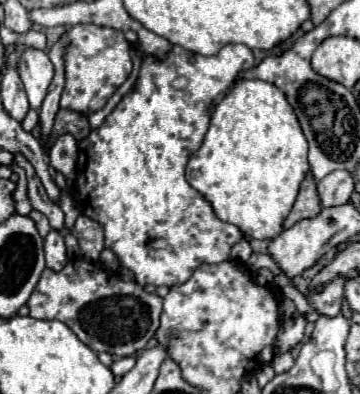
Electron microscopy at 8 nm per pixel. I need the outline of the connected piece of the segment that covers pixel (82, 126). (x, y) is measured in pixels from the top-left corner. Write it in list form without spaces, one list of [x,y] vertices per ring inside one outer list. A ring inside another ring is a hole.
[[[61,108],[57,112],[57,118],[55,118],[55,126],[53,126],[53,136],[51,140],[47,142],[47,146],[53,144],[53,140],[61,134],[73,134],[75,140],[83,140],[89,132],[91,132],[91,126],[89,126],[89,120],[85,114],[79,114],[79,112],[73,112],[73,110],[65,110]]]

